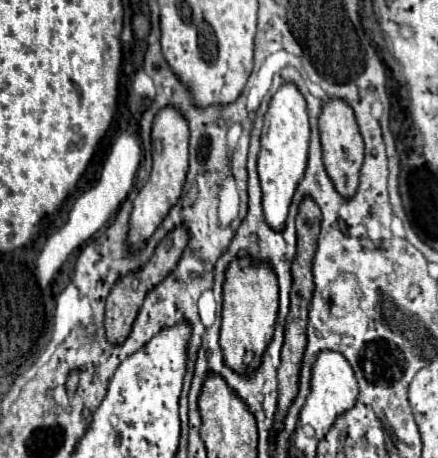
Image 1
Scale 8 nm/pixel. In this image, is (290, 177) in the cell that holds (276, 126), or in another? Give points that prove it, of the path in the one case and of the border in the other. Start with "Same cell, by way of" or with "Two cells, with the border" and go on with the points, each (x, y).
Same cell, by way of (283, 153)

